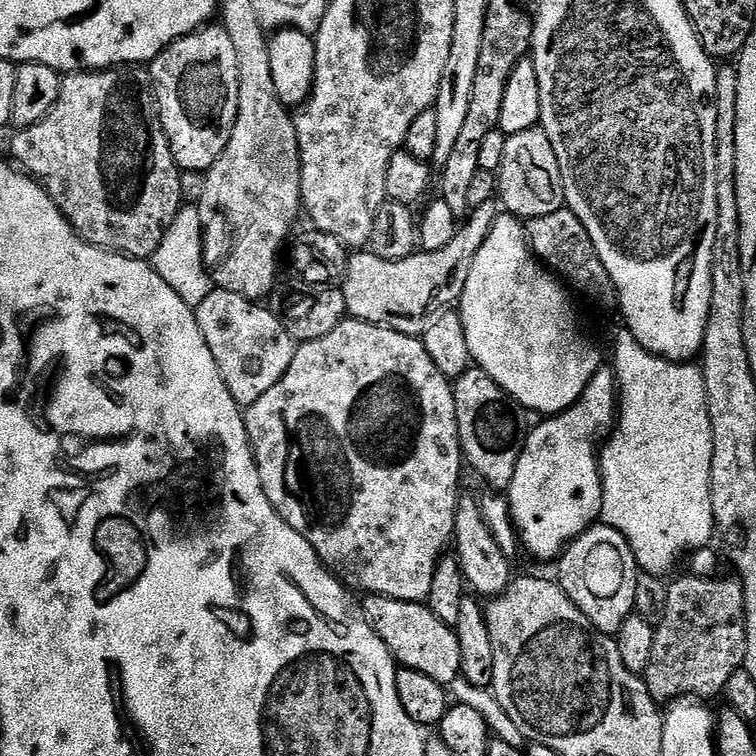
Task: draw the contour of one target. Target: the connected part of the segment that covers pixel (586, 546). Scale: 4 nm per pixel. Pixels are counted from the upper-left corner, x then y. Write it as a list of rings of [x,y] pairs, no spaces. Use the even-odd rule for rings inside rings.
[[[597,522],[572,541],[558,557],[560,589],[590,618],[590,622],[607,636],[615,637],[622,622],[634,612],[634,586],[638,565],[628,540],[609,524]]]

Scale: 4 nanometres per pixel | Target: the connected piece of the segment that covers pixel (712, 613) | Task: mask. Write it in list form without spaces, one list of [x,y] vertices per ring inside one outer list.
[[[684,574],[681,580],[668,584],[666,614],[655,625],[654,654],[650,666],[642,673],[644,684],[657,705],[668,706],[685,698],[708,702],[711,696],[719,697],[724,691],[730,674],[744,667],[746,658],[746,614],[744,613],[744,591],[739,579],[720,580],[710,576]]]

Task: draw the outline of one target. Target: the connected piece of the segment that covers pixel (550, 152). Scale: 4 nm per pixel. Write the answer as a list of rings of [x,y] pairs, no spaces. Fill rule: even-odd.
[[[539,126],[524,127],[528,128],[508,136],[506,154],[502,154],[502,166],[498,173],[498,196],[511,215],[530,221],[565,207],[564,183],[558,154],[554,154],[554,146],[550,138],[546,138],[544,129]]]

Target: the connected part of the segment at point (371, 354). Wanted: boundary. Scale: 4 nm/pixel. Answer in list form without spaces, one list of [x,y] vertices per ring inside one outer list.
[[[345,318],[337,328],[330,330],[330,334],[326,334],[326,338],[303,341],[296,349],[294,362],[290,362],[290,370],[286,370],[286,374],[282,374],[282,378],[274,382],[274,386],[270,386],[270,390],[266,390],[266,394],[262,394],[258,402],[251,404],[243,417],[266,498],[270,498],[280,517],[294,526],[294,530],[298,530],[298,534],[302,534],[302,538],[306,538],[310,546],[314,546],[318,558],[328,571],[345,588],[357,593],[360,591],[360,594],[398,598],[406,602],[427,601],[430,586],[434,583],[434,570],[440,565],[440,557],[445,555],[447,548],[444,547],[447,544],[449,547],[452,540],[456,502],[462,492],[462,453],[452,384],[442,374],[442,370],[438,370],[438,366],[430,362],[430,354],[426,354],[423,339],[365,320]]]

